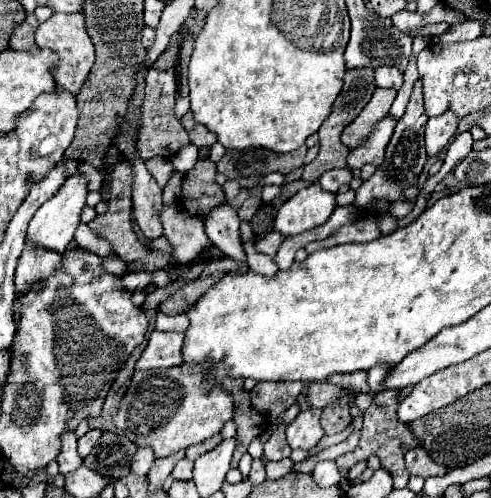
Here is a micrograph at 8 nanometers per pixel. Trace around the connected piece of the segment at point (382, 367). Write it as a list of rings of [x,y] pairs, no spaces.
[[[377,364],[375,368],[371,368],[369,370],[369,376],[367,376],[367,382],[369,382],[369,386],[371,386],[371,392],[373,394],[377,394],[377,390],[379,390],[379,384],[383,382],[383,378],[387,376],[387,372],[389,372],[389,364]]]

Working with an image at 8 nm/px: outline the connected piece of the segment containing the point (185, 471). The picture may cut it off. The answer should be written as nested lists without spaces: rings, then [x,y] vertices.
[[[181,458],[181,460],[175,464],[171,476],[173,476],[175,480],[191,480],[191,476],[193,476],[193,462],[187,460],[187,458]]]

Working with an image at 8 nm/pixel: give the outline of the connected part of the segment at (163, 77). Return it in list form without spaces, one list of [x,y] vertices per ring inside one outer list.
[[[147,70],[147,88],[145,98],[141,106],[141,128],[139,128],[139,140],[137,148],[141,152],[141,158],[153,158],[153,156],[175,156],[177,150],[185,144],[189,144],[187,130],[183,128],[181,120],[175,116],[175,98],[177,98],[177,84],[175,84],[175,70]]]

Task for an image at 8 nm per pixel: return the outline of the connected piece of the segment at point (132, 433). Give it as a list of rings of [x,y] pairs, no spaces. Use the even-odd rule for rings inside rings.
[[[185,364],[135,372],[113,414],[113,424],[133,444],[153,448],[155,458],[165,458],[177,450],[203,442],[221,432],[223,424],[233,418],[233,398],[221,386],[203,394],[199,390],[199,380],[201,374]]]

